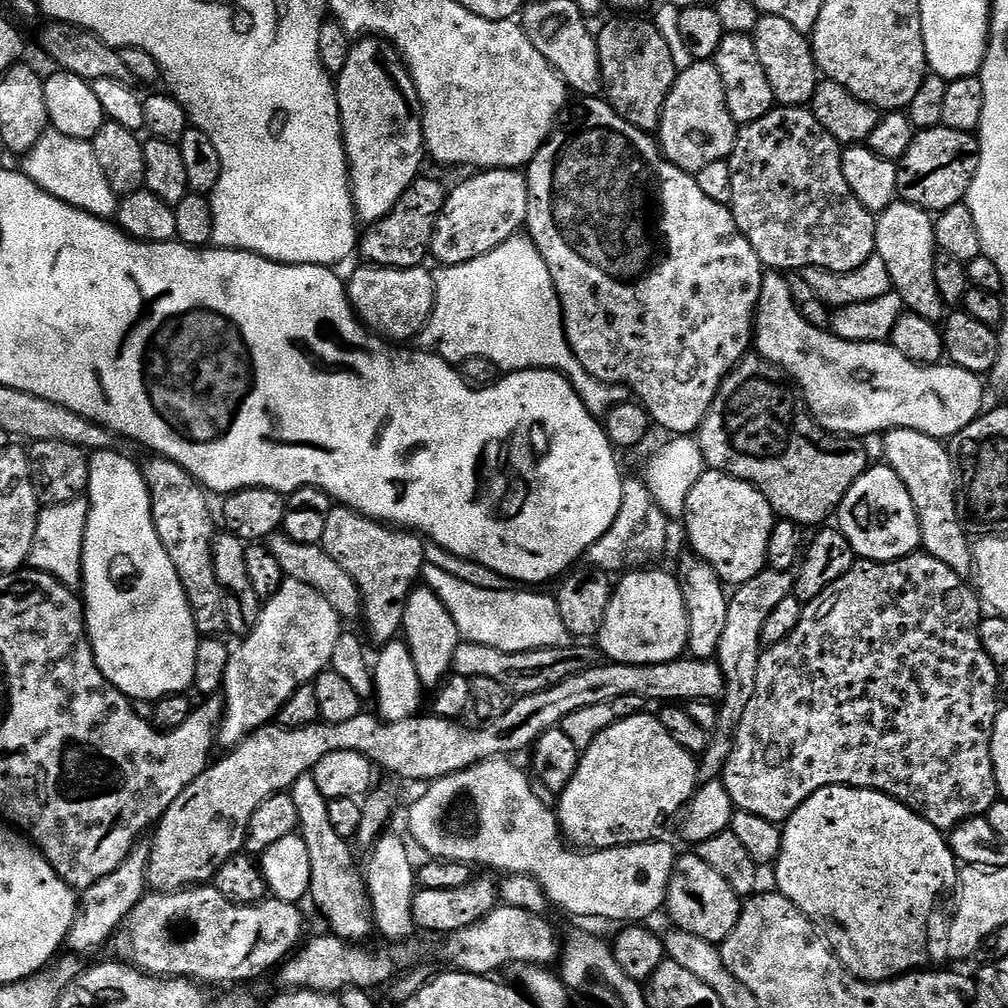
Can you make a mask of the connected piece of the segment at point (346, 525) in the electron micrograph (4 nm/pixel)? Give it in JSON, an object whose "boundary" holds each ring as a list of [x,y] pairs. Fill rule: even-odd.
{"boundary":[[[334,506],[330,510],[330,519],[326,522],[326,534],[322,534],[322,547],[354,582],[360,591],[362,605],[362,621],[368,627],[372,640],[376,646],[383,646],[397,639],[401,635],[404,622],[404,604],[414,585],[421,579],[421,572],[425,565],[424,543],[415,531],[401,530],[395,526],[381,524],[379,520],[372,520],[356,512],[353,508]]]}

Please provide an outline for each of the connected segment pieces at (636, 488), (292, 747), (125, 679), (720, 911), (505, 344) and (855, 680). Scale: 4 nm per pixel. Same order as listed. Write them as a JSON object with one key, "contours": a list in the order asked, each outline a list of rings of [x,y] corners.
{"contours":[[[[625,477],[622,486],[622,506],[619,507],[618,517],[606,532],[585,553],[585,561],[593,567],[609,574],[625,571],[636,554],[658,554],[668,544],[668,527],[670,521],[664,511],[654,502],[653,495],[639,477]]],[[[681,658],[670,662],[658,662],[657,664],[618,664],[615,662],[602,662],[590,670],[582,670],[582,674],[574,674],[558,682],[550,690],[538,690],[538,694],[526,694],[516,696],[509,703],[506,714],[498,718],[481,723],[480,728],[467,728],[455,719],[447,716],[434,716],[431,714],[417,714],[389,724],[380,719],[379,715],[362,714],[358,718],[350,718],[350,722],[338,722],[326,724],[317,722],[305,728],[282,728],[279,723],[273,722],[264,725],[256,732],[251,732],[241,744],[225,751],[220,761],[209,763],[208,768],[178,798],[174,798],[174,806],[166,810],[160,823],[155,825],[151,833],[150,862],[148,863],[148,888],[152,892],[179,892],[193,886],[204,886],[215,881],[216,872],[230,857],[237,855],[244,848],[246,830],[250,826],[250,818],[254,818],[254,810],[266,802],[266,798],[277,794],[284,794],[291,789],[298,778],[309,775],[326,754],[334,754],[334,750],[354,750],[362,754],[373,765],[385,768],[404,780],[424,780],[431,782],[441,780],[443,776],[449,776],[455,772],[481,764],[484,760],[515,757],[515,752],[527,753],[535,745],[546,730],[560,727],[562,718],[571,714],[574,710],[583,710],[586,706],[598,706],[602,702],[614,702],[614,698],[642,698],[645,702],[660,700],[669,704],[687,705],[689,700],[706,700],[716,702],[724,694],[724,675],[715,659],[694,660]]],[[[105,450],[91,453],[88,465],[90,478],[86,499],[88,502],[88,521],[84,527],[84,545],[82,546],[82,566],[84,567],[84,583],[82,585],[82,603],[84,605],[84,622],[88,626],[88,641],[92,643],[92,653],[96,659],[98,670],[111,682],[123,696],[133,702],[149,700],[155,702],[163,696],[179,696],[187,693],[194,685],[194,658],[200,645],[196,623],[186,598],[186,590],[182,590],[182,582],[178,578],[178,570],[174,570],[174,562],[170,562],[170,554],[162,546],[158,538],[158,530],[154,526],[152,507],[150,506],[150,490],[144,481],[144,473],[139,463],[135,464],[128,456],[117,450]]],[[[688,854],[677,859],[668,887],[666,912],[672,915],[676,923],[673,925],[679,931],[698,934],[698,938],[719,946],[728,937],[730,930],[734,930],[741,907],[741,897],[736,896],[729,884],[715,870],[710,870],[702,858]]],[[[517,234],[512,236],[502,246],[498,246],[494,250],[490,250],[490,254],[486,254],[482,258],[474,258],[465,264],[458,266],[450,266],[445,268],[443,266],[435,269],[434,275],[436,277],[436,301],[434,302],[434,310],[430,314],[428,324],[424,327],[418,337],[418,344],[425,352],[433,352],[435,356],[441,356],[447,360],[449,364],[458,366],[466,358],[474,358],[481,356],[490,362],[494,362],[496,367],[503,370],[505,373],[510,372],[525,372],[531,368],[549,368],[551,372],[560,372],[569,382],[574,386],[574,390],[578,394],[578,398],[582,398],[582,402],[586,406],[586,410],[590,410],[590,414],[597,418],[602,418],[604,415],[614,407],[615,404],[629,403],[630,393],[628,389],[623,388],[621,384],[607,384],[598,378],[594,378],[582,366],[582,362],[578,362],[578,358],[574,354],[574,350],[570,346],[570,342],[564,333],[564,311],[560,309],[560,299],[556,293],[554,282],[550,278],[550,270],[546,266],[546,262],[542,258],[542,254],[538,254],[538,250],[534,246],[534,242],[524,234]]],[[[913,554],[903,556],[901,560],[890,560],[887,562],[861,559],[853,564],[851,570],[846,574],[842,574],[842,578],[838,578],[838,582],[834,582],[834,586],[826,586],[826,590],[822,590],[822,594],[818,594],[818,598],[814,598],[810,603],[804,605],[804,613],[798,622],[798,626],[794,626],[794,630],[785,640],[765,647],[764,651],[760,653],[758,683],[754,685],[754,694],[750,698],[750,702],[747,703],[746,714],[742,714],[742,721],[739,722],[733,735],[732,753],[728,761],[724,763],[724,771],[722,773],[724,785],[730,794],[733,805],[739,811],[758,814],[758,818],[766,818],[770,822],[783,825],[784,821],[792,817],[794,810],[798,810],[798,806],[802,806],[802,802],[809,800],[818,790],[841,784],[847,788],[869,788],[875,792],[884,792],[887,796],[893,796],[898,803],[905,804],[914,814],[926,818],[926,822],[930,822],[930,826],[941,830],[951,830],[959,826],[964,820],[987,814],[990,806],[994,806],[994,802],[998,798],[996,775],[992,765],[992,727],[996,721],[998,711],[998,665],[989,658],[980,641],[980,622],[982,619],[980,608],[982,609],[982,601],[974,591],[973,585],[965,577],[959,576],[954,570],[950,570],[950,566],[946,566],[946,562],[938,562],[938,558],[933,556]]]]}

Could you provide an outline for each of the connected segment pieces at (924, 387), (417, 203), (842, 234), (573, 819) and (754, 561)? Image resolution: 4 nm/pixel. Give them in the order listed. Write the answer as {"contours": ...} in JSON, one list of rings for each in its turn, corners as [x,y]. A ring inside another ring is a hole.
{"contours":[[[[780,274],[765,275],[760,291],[760,301],[756,304],[754,321],[754,348],[759,355],[771,364],[784,371],[791,383],[798,389],[799,395],[808,405],[807,411],[821,424],[827,432],[835,432],[838,436],[863,438],[879,432],[890,431],[891,428],[918,430],[922,434],[932,436],[944,442],[956,436],[970,422],[985,411],[984,380],[970,370],[962,370],[953,364],[915,364],[906,358],[891,343],[860,343],[846,341],[833,335],[831,331],[810,326],[806,318],[797,310],[788,290],[787,279]]],[[[417,178],[402,194],[402,198],[377,224],[369,224],[363,229],[358,240],[358,256],[363,263],[377,268],[418,268],[430,256],[434,226],[438,222],[438,214],[442,214],[442,206],[446,202],[449,189],[443,188],[436,180]]],[[[773,107],[758,122],[743,125],[737,131],[734,150],[727,162],[732,187],[732,217],[740,233],[750,242],[761,265],[768,270],[824,268],[828,272],[858,270],[862,262],[876,255],[877,217],[850,190],[842,174],[842,146],[814,118],[811,107]]],[[[644,715],[628,716],[622,722],[602,730],[602,734],[598,734],[598,738],[594,738],[594,742],[590,742],[590,746],[581,751],[578,770],[574,770],[574,778],[570,778],[570,786],[566,786],[566,790],[562,790],[558,794],[558,803],[554,808],[556,818],[560,822],[561,832],[573,845],[579,846],[584,850],[599,850],[602,848],[627,848],[629,844],[646,844],[655,841],[659,837],[656,835],[663,830],[664,823],[671,816],[673,818],[679,817],[682,809],[696,793],[698,787],[697,757],[691,756],[686,750],[682,750],[682,746],[678,746],[678,742],[674,742],[674,738],[670,738],[670,734],[666,734],[666,730],[662,727],[662,722],[655,715]]],[[[705,470],[694,482],[694,490],[686,498],[682,525],[688,531],[688,544],[701,556],[728,586],[750,582],[768,568],[766,546],[770,546],[770,530],[777,522],[770,502],[753,484],[727,476],[725,472]]]]}

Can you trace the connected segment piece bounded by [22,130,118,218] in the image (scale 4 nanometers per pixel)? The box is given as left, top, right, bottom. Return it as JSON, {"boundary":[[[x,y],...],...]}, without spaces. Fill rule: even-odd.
{"boundary":[[[49,130],[45,132],[44,137],[27,152],[23,160],[24,165],[22,165],[22,171],[24,175],[29,176],[46,194],[50,194],[54,198],[58,198],[78,210],[89,212],[91,216],[101,218],[115,217],[118,197],[114,189],[110,186],[110,182],[106,182],[106,174],[102,174],[102,170],[98,166],[98,158],[94,154],[94,150],[89,141],[71,140],[70,138],[66,138],[66,134],[58,134],[57,132]]]}

